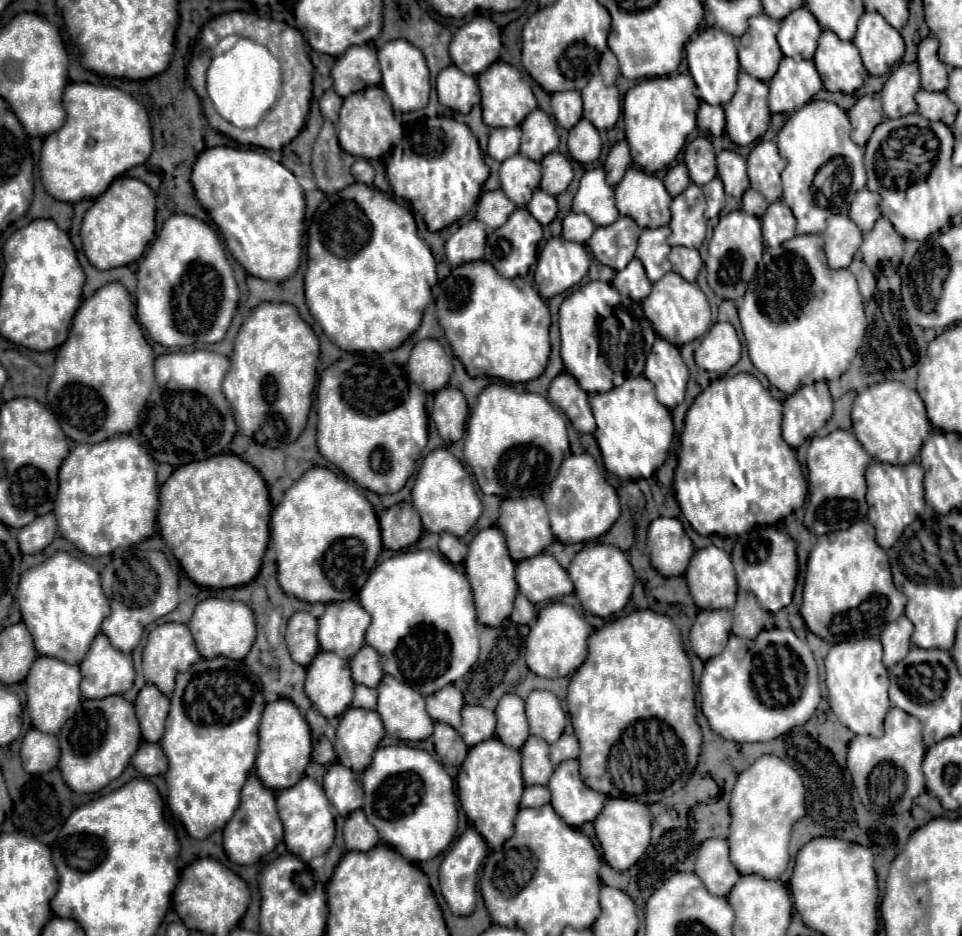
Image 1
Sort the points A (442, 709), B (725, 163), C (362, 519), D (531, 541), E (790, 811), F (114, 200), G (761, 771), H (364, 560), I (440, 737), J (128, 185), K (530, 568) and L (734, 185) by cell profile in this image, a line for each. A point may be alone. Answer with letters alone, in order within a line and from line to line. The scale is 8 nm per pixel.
A
B L
C H
D
E G
F J
I
K

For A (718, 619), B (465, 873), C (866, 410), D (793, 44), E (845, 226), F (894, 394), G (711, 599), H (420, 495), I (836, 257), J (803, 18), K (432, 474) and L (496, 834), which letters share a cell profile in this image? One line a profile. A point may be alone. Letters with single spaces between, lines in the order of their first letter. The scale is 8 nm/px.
A
B
C F
D J
E I
G
H K
L

